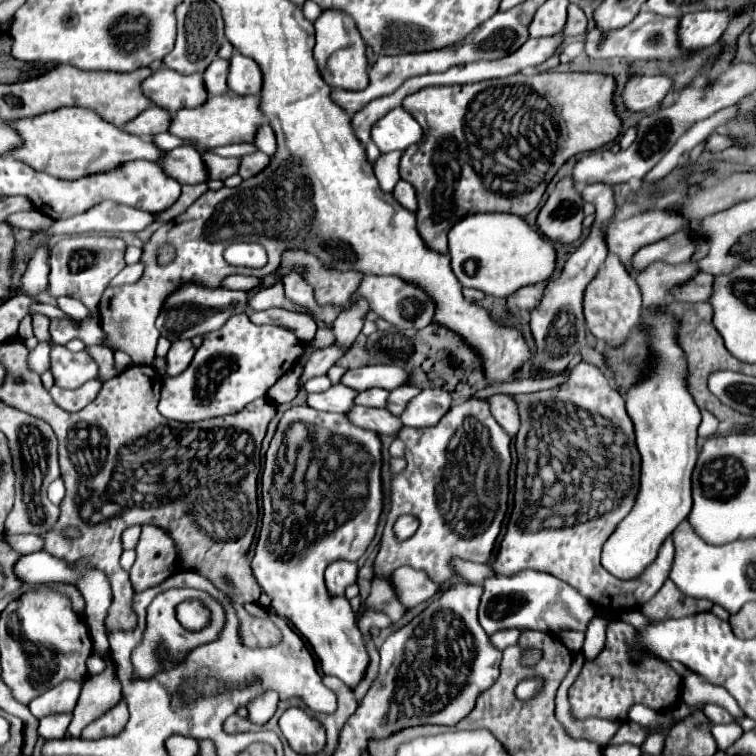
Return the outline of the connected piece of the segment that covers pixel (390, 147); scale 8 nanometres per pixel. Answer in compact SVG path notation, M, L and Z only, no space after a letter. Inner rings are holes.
M403 108L389 110L383 118L379 118L371 130L373 142L381 152L393 152L393 150L407 150L411 144L417 144L421 140L421 126L417 120L405 112Z

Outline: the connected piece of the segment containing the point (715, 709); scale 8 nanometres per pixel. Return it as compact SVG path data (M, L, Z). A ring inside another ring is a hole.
M705 704L703 706L703 712L707 714L707 718L713 722L713 724L725 724L725 722L735 722L735 718L721 706L715 706L715 704Z

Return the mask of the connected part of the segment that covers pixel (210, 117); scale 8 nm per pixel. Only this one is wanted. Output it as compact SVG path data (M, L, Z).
M209 96L205 104L197 108L183 108L171 116L169 134L191 142L195 150L211 150L225 144L235 142L251 142L255 136L255 128L263 124L263 114L259 114L259 100L257 96L243 98L243 96Z

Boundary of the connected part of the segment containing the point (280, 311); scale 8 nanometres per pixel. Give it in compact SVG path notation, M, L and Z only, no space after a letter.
M269 308L263 312L249 312L249 320L253 324L277 324L281 328L291 330L301 342L311 342L315 338L317 324L307 314L297 314L285 308Z

